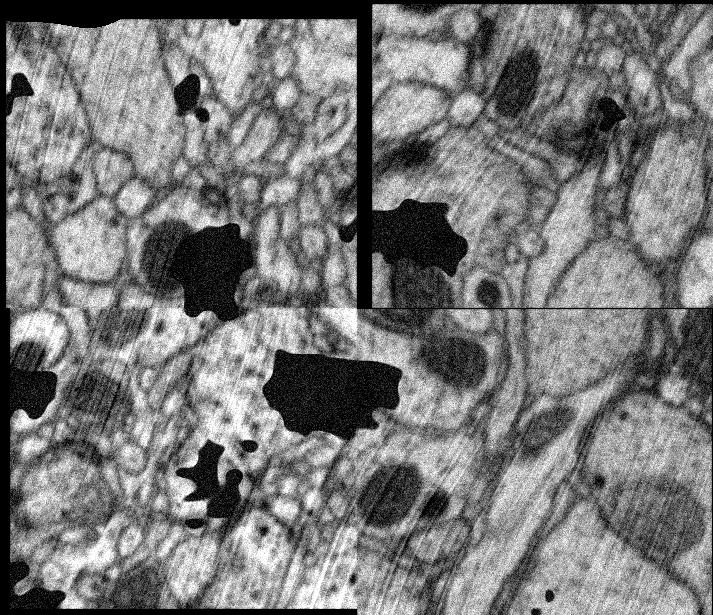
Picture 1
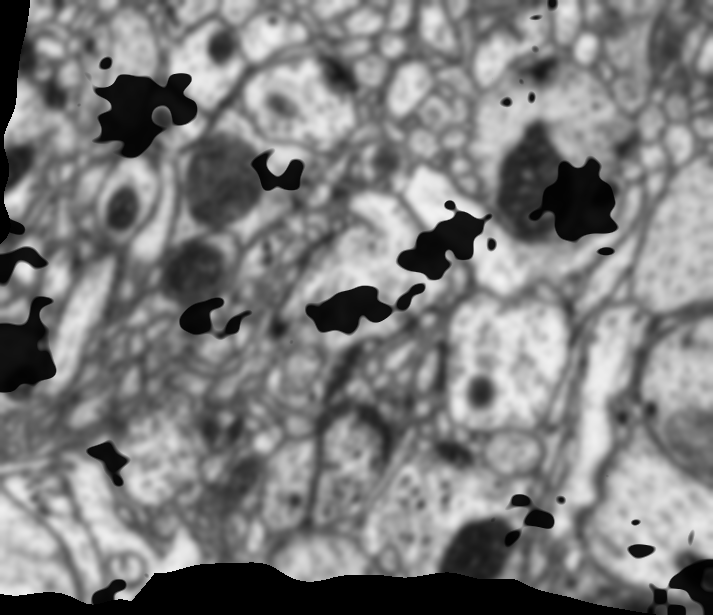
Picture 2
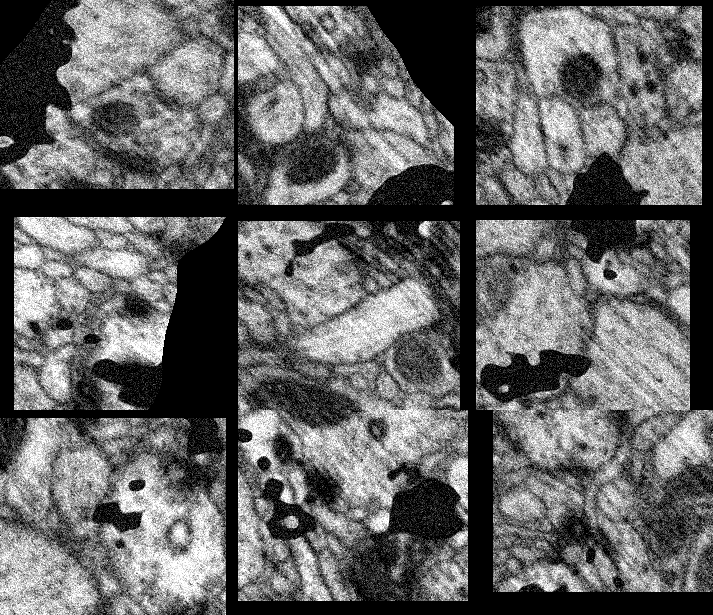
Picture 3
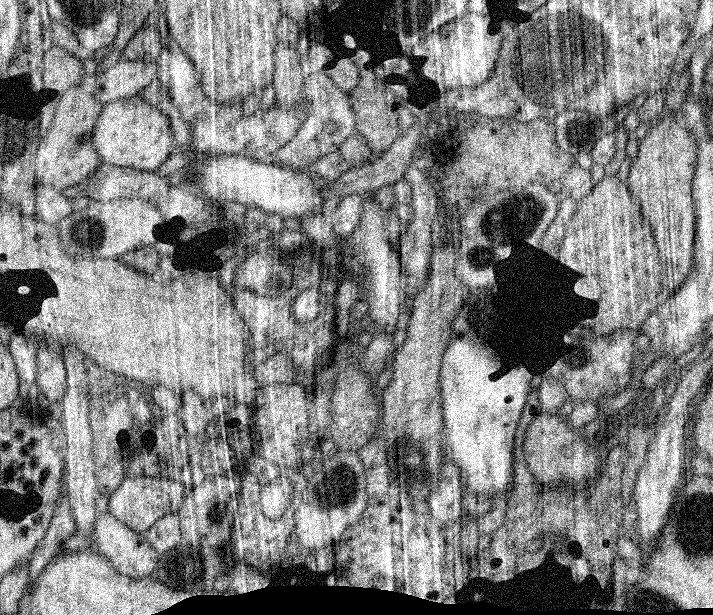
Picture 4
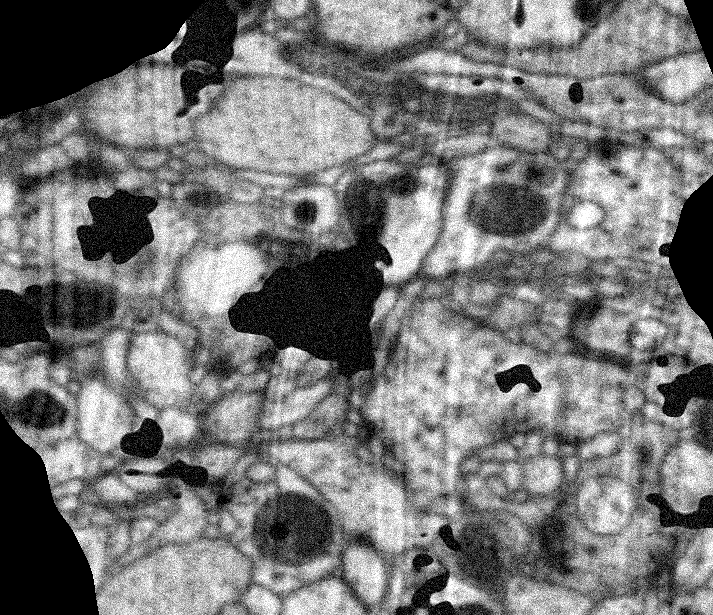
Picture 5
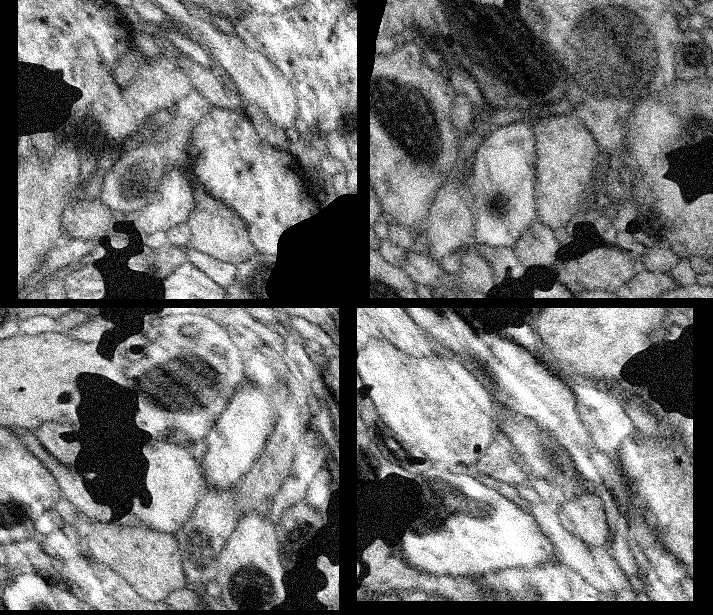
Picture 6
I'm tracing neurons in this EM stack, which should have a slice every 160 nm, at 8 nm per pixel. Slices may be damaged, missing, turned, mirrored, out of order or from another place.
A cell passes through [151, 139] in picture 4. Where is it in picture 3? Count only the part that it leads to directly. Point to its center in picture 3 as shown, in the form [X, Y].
[570, 58]

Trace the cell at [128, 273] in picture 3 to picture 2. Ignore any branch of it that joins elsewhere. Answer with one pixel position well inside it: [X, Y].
[434, 28]

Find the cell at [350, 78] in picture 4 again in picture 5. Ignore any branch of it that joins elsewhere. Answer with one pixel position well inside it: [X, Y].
[216, 461]

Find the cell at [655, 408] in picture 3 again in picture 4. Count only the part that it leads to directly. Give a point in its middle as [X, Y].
[606, 278]

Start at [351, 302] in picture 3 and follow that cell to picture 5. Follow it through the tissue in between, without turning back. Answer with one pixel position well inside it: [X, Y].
[438, 360]

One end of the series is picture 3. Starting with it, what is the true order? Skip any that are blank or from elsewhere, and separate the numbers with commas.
3, 2, 1, 5, 6, 4

